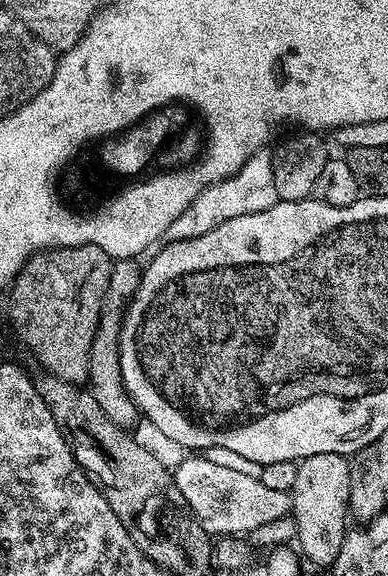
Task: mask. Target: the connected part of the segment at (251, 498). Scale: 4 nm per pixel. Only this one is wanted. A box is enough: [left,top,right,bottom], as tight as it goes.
[173,455,291,538]

